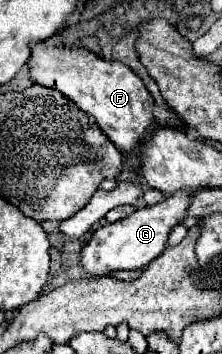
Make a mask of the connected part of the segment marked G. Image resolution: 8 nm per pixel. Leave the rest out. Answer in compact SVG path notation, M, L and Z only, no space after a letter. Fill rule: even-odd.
M176 193L176 197L166 197L166 201L156 205L146 205L136 209L130 217L104 225L94 231L88 245L82 249L82 267L90 277L102 277L112 271L130 271L130 269L144 269L152 259L156 259L164 247L168 233L174 229L176 223L182 223L186 211L192 203L194 193Z

